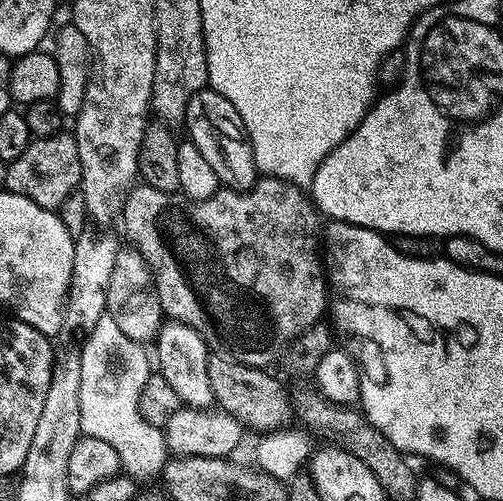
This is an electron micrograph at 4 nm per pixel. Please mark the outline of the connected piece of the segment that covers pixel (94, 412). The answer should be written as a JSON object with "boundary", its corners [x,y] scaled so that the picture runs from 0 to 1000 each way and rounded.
{"boundary":[[[209,627],[195,641],[195,649],[187,649],[173,663],[175,679],[167,685],[167,701],[163,699],[163,715],[159,719],[159,727],[163,729],[163,776],[159,778],[159,840],[161,846],[175,848],[175,844],[183,844],[183,852],[179,852],[179,866],[187,872],[195,872],[203,880],[211,880],[211,888],[227,888],[227,896],[235,904],[235,912],[239,914],[239,930],[245,934],[249,942],[258,944],[260,954],[270,960],[280,960],[278,956],[302,956],[320,946],[324,942],[328,928],[334,926],[338,906],[334,902],[332,884],[326,878],[326,862],[316,852],[308,852],[306,848],[298,848],[298,840],[282,840],[282,824],[274,824],[274,784],[282,776],[282,768],[290,768],[290,760],[294,758],[298,747],[298,735],[294,735],[294,725],[298,733],[298,709],[294,709],[284,691],[276,685],[268,685],[264,677],[258,673],[250,673],[250,665],[243,665],[243,657],[235,657],[235,641],[227,641],[227,633],[219,627]]]}

